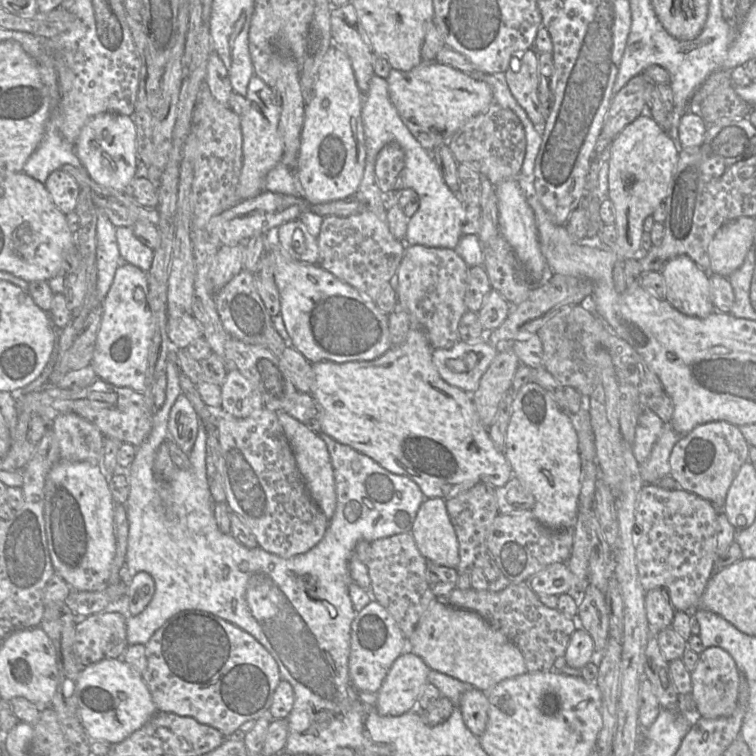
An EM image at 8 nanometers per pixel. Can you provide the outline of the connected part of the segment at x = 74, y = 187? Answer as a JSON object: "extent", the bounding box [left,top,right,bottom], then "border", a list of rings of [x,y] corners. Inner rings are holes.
{"extent":[44,169,80,214],"border":[[[62,169],[53,171],[44,183],[56,207],[64,214],[75,210],[80,192],[76,180]]]}

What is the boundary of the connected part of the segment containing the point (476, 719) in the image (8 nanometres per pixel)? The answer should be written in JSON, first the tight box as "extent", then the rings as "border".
{"extent":[460,689,489,737],"border":[[[478,689],[466,691],[460,698],[463,721],[472,734],[477,737],[480,737],[485,731],[488,708],[489,701],[486,695]]]}

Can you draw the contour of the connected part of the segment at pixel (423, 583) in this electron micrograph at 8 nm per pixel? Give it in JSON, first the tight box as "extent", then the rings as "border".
{"extent":[367,533,437,639],"border":[[[401,533],[373,541],[367,567],[373,599],[392,615],[404,637],[408,639],[422,614],[437,599],[427,581],[427,560],[419,552],[412,534]]]}

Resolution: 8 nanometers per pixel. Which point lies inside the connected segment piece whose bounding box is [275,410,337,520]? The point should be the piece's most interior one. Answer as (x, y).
(312, 459)

